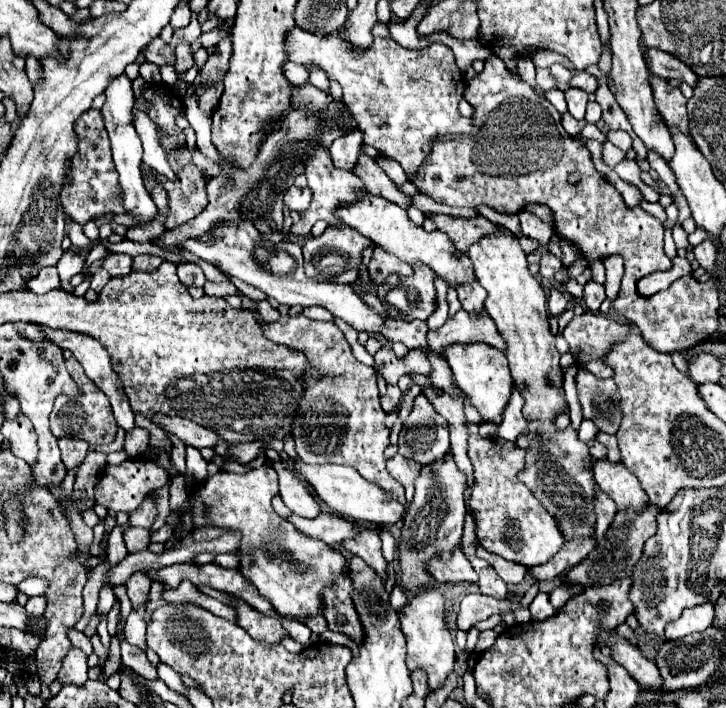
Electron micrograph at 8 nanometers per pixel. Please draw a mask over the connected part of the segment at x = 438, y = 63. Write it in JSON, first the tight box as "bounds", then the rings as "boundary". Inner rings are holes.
{"bounds":[288,26,472,174],"boundary":[[[300,26],[292,28],[288,32],[288,58],[292,62],[298,62],[306,66],[308,62],[318,64],[328,72],[330,78],[338,80],[344,88],[344,102],[354,114],[354,120],[358,122],[358,128],[364,132],[364,144],[374,146],[382,156],[396,160],[406,174],[416,172],[416,168],[426,160],[428,152],[432,150],[432,140],[436,136],[444,134],[466,134],[472,130],[472,118],[464,118],[458,112],[458,102],[464,94],[464,74],[454,62],[454,54],[444,44],[430,44],[422,50],[410,50],[396,44],[392,38],[374,38],[372,48],[368,52],[360,52],[360,56],[352,56],[348,48],[350,44],[344,44],[340,36],[316,36]]]}

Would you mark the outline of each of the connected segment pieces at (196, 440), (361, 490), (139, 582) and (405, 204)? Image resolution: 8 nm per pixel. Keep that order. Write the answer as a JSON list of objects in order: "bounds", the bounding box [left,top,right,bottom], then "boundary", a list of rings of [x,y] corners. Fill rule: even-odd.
[{"bounds":[152,416,220,448],"boundary":[[[154,416],[152,418],[154,424],[158,424],[160,428],[176,434],[184,444],[188,446],[194,446],[194,448],[214,448],[220,438],[216,436],[216,432],[212,432],[210,428],[204,428],[188,418],[180,418],[180,416]]]},{"bounds":[294,462,408,524],"boundary":[[[296,462],[294,468],[308,480],[308,484],[314,488],[316,496],[336,514],[354,520],[354,522],[376,522],[376,524],[398,524],[404,514],[408,512],[406,504],[400,504],[394,496],[388,496],[384,488],[364,480],[356,468],[352,466],[336,466],[336,464],[324,464],[324,466],[308,466],[304,462]]]},{"bounds":[126,572,150,608],"boundary":[[[136,572],[130,576],[128,584],[126,584],[126,590],[128,590],[128,598],[132,602],[132,608],[140,608],[146,604],[148,600],[148,590],[150,590],[150,578],[144,574],[144,572]]]},{"bounds":[354,152,412,208],"boundary":[[[364,152],[360,154],[360,160],[354,168],[354,174],[358,174],[366,186],[368,192],[374,196],[384,196],[386,200],[392,200],[394,204],[400,204],[400,208],[410,208],[412,196],[398,190],[398,186],[388,178],[388,174],[376,164],[376,160],[368,158]]]}]

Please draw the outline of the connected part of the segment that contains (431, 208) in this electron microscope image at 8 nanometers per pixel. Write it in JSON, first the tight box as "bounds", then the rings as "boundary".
{"bounds":[414,194,480,218],"boundary":[[[424,194],[414,196],[414,204],[416,204],[416,208],[422,210],[422,212],[442,212],[442,214],[450,214],[450,216],[466,216],[466,218],[480,216],[474,208],[454,208],[454,206],[446,206],[446,204],[440,204],[440,202],[432,200],[430,196],[424,196]]]}

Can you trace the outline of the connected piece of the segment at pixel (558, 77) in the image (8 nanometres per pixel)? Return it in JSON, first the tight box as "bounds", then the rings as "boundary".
{"bounds":[550,63,576,83],"boundary":[[[556,63],[550,67],[550,72],[557,82],[567,83],[570,81],[570,78],[574,76],[576,70],[574,70],[574,68],[566,68],[566,66]]]}

